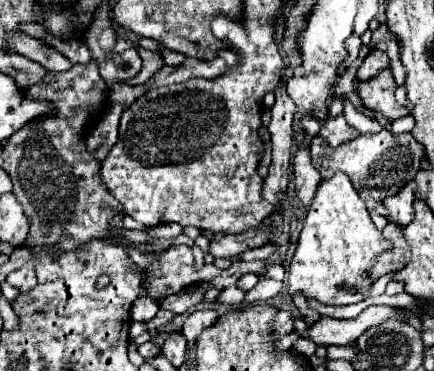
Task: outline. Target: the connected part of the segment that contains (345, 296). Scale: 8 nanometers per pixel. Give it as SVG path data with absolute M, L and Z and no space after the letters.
M334 175L334 179L318 185L290 263L286 289L290 295L302 293L306 299L316 299L322 305L344 307L360 303L370 295L370 271L376 257L390 249L392 243L374 227L366 203L354 191L350 179L346 179L346 175Z

